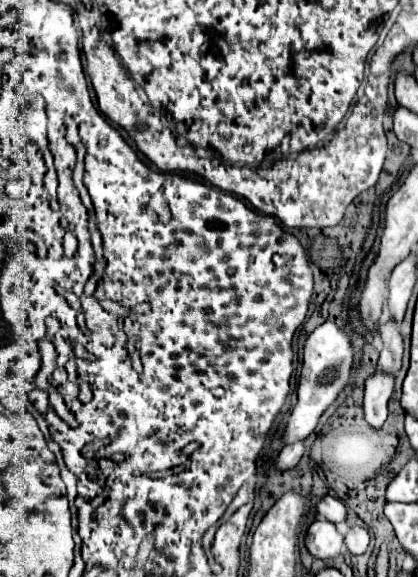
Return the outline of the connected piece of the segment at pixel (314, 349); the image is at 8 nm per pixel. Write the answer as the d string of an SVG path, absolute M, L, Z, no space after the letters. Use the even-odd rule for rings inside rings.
M334 322L320 324L312 334L308 334L304 342L304 360L302 360L302 372L298 378L298 402L288 418L286 430L280 438L282 446L288 446L292 442L304 440L318 424L318 418L322 412L338 398L340 390L348 384L350 372L352 372L352 344L344 330L340 330Z

